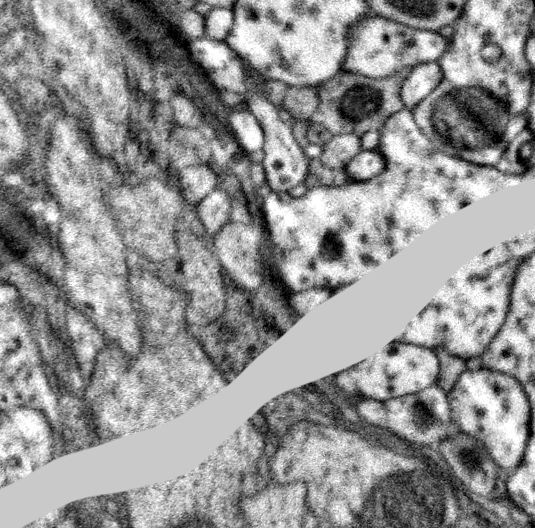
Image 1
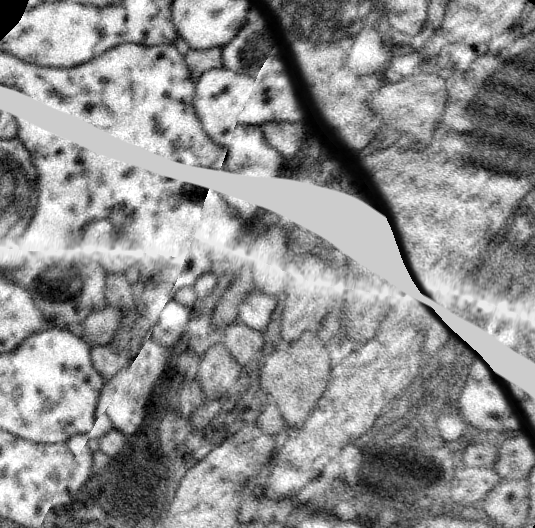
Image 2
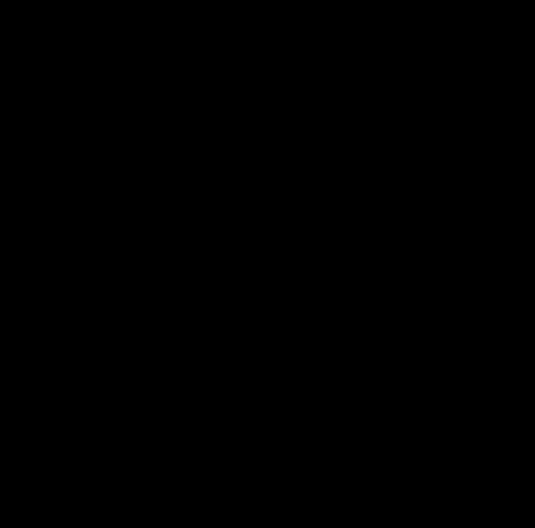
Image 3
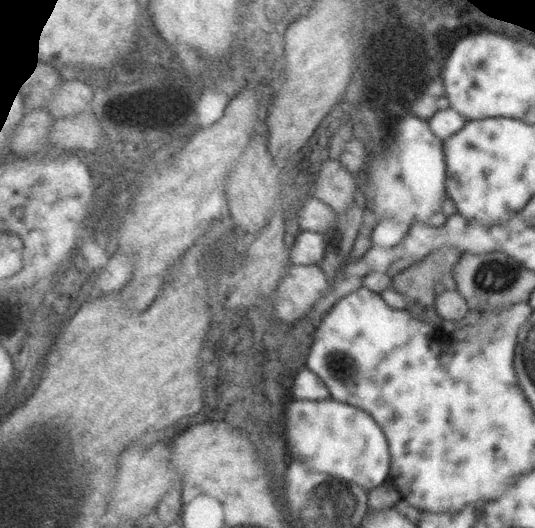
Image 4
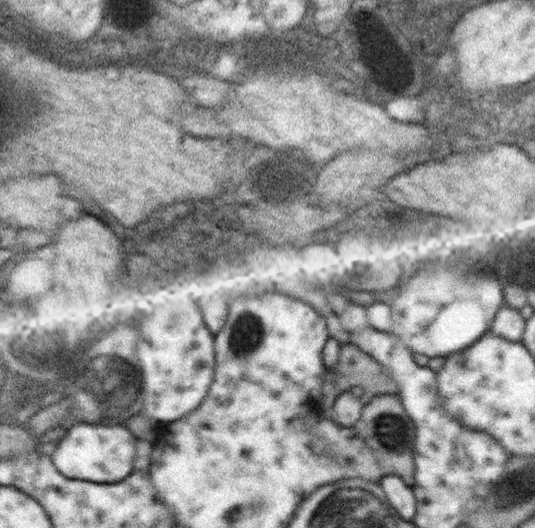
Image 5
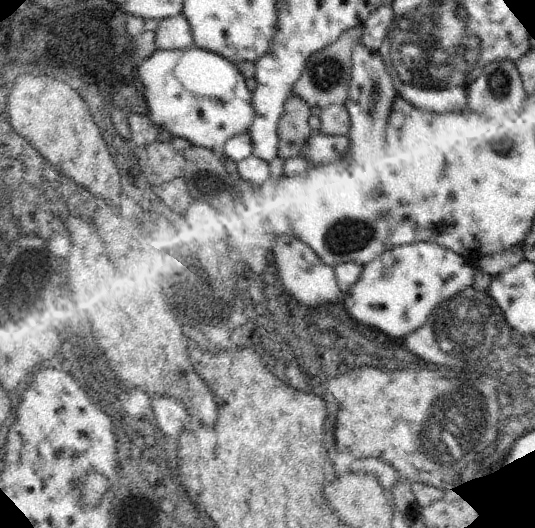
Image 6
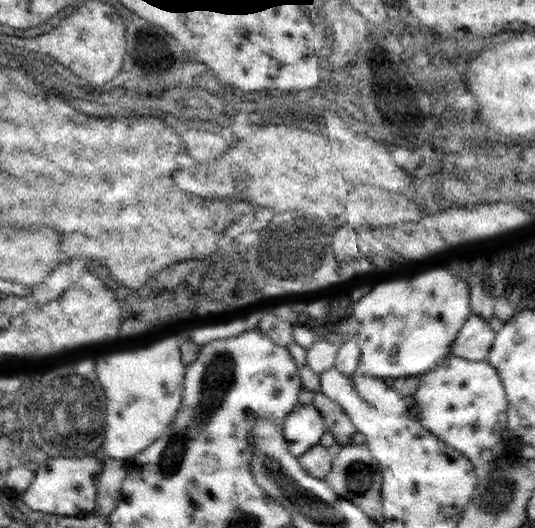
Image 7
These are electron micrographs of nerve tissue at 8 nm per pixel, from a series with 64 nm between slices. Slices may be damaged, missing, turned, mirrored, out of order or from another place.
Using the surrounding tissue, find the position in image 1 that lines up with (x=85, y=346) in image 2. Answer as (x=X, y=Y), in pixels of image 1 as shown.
(x=296, y=85)

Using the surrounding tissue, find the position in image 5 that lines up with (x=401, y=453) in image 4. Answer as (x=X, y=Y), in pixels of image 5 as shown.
(x=193, y=425)

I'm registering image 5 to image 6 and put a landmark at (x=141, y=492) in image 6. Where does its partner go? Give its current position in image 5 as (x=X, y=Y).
(x=152, y=21)

